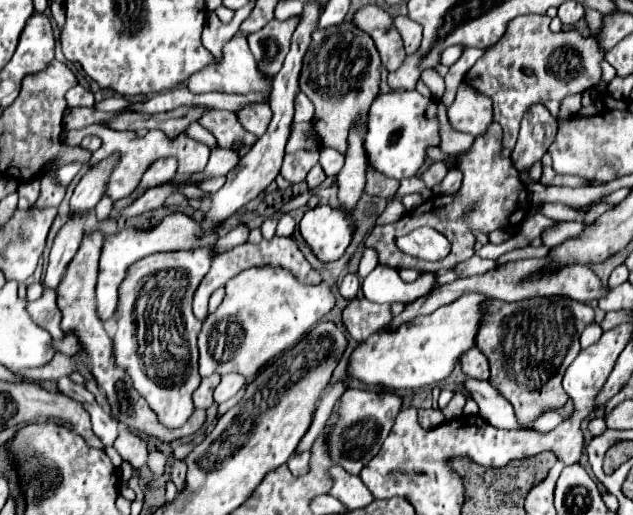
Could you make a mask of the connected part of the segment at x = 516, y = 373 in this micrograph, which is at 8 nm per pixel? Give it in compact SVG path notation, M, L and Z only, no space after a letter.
M552 295L552 297L536 297L524 299L518 303L502 303L490 299L494 307L490 307L490 315L486 315L486 323L478 327L476 347L490 361L490 385L504 395L518 415L518 423L534 423L544 411L562 409L568 401L568 393L562 387L562 377L568 365L576 359L580 351L580 333L586 325L594 323L594 307L582 301L574 301L570 297Z

